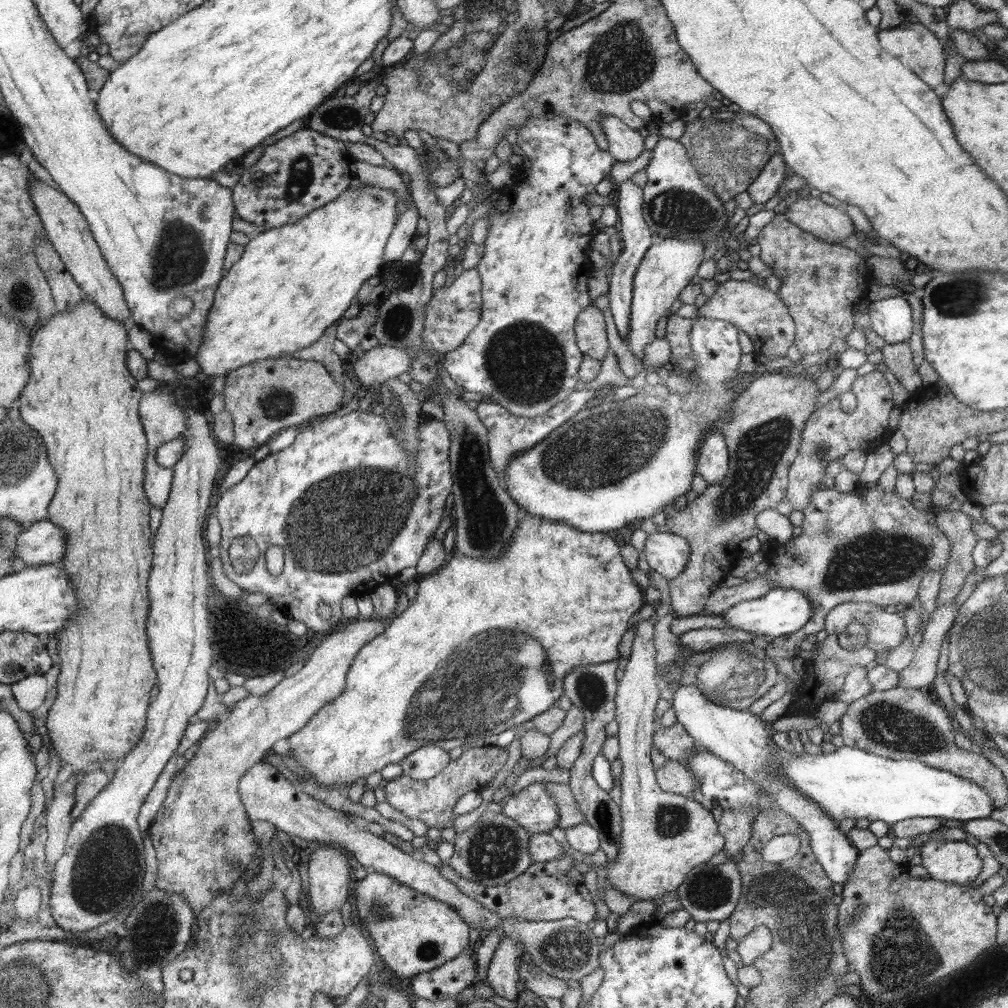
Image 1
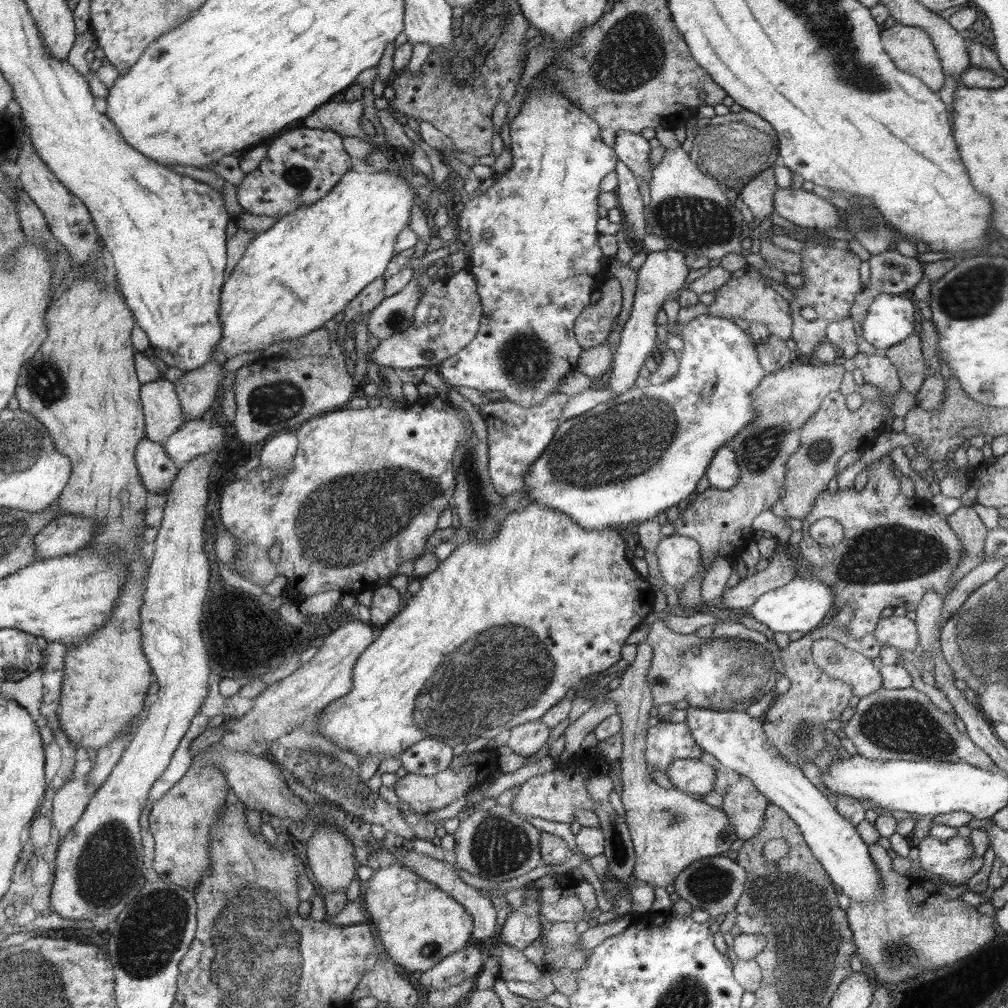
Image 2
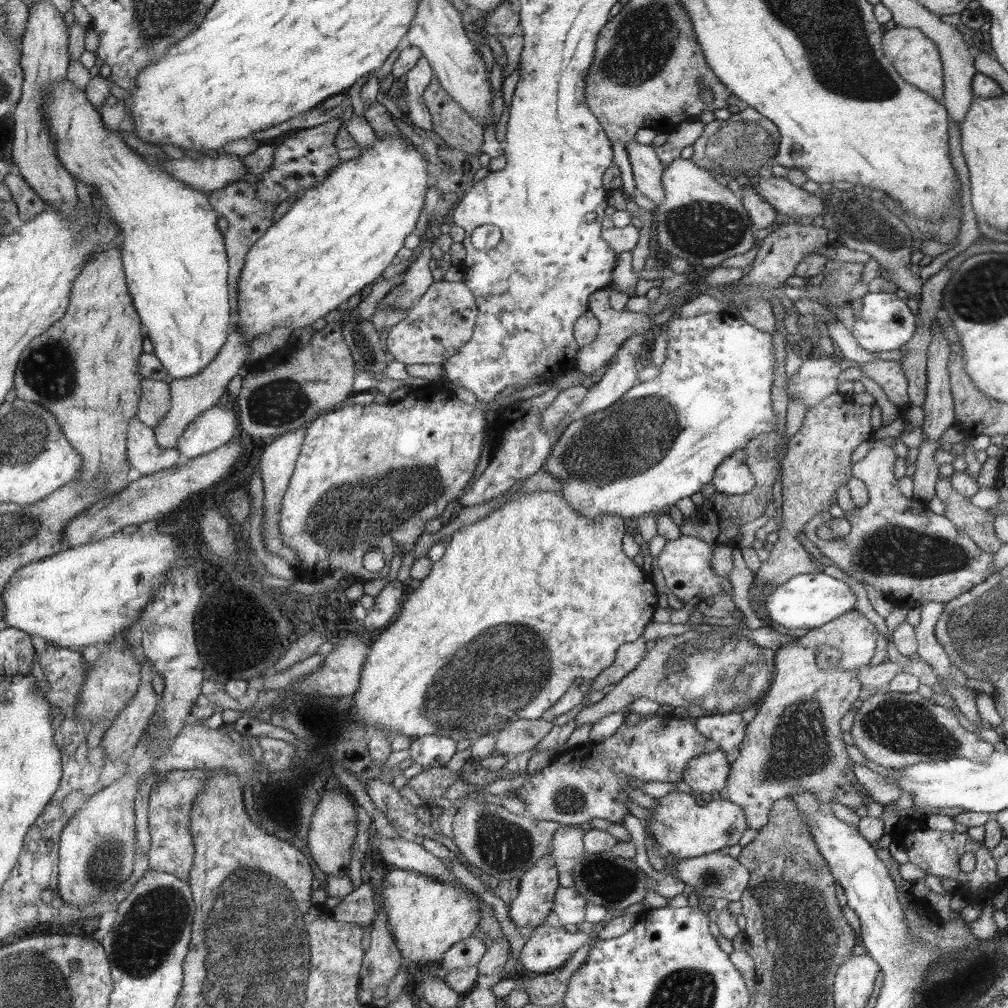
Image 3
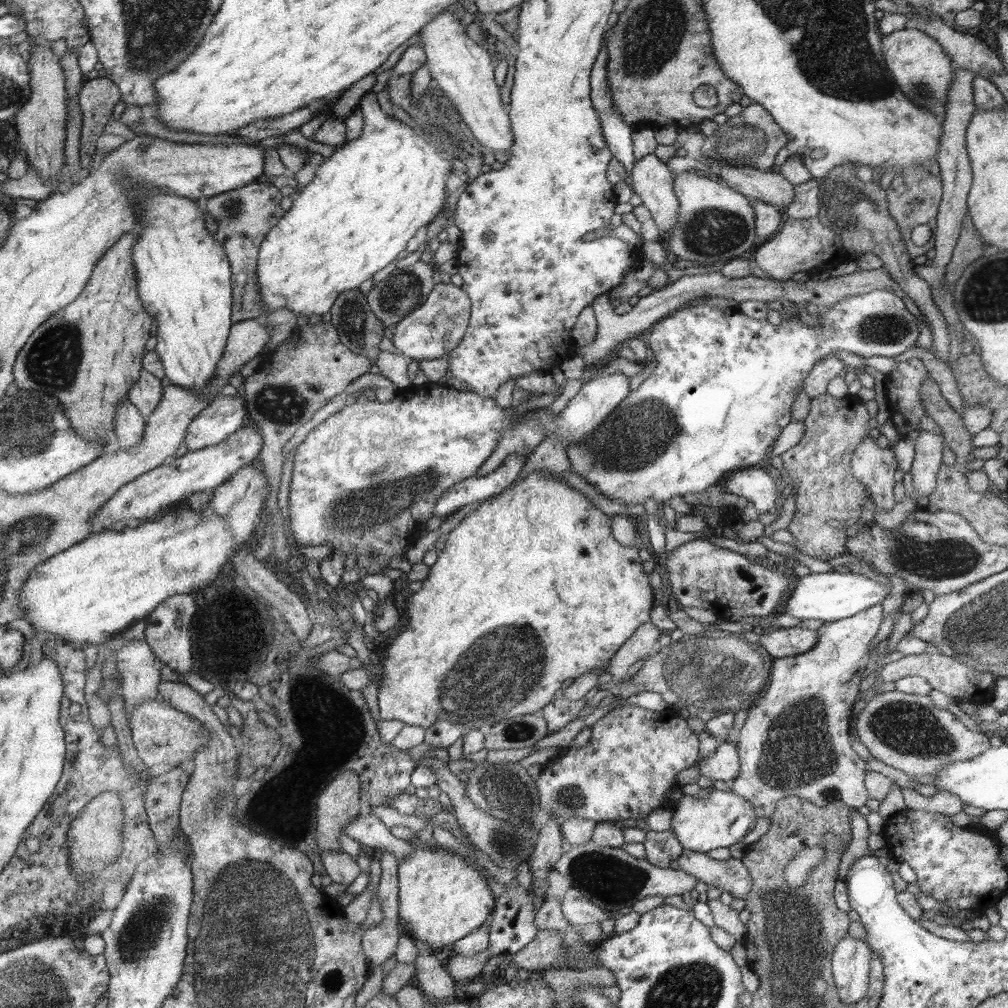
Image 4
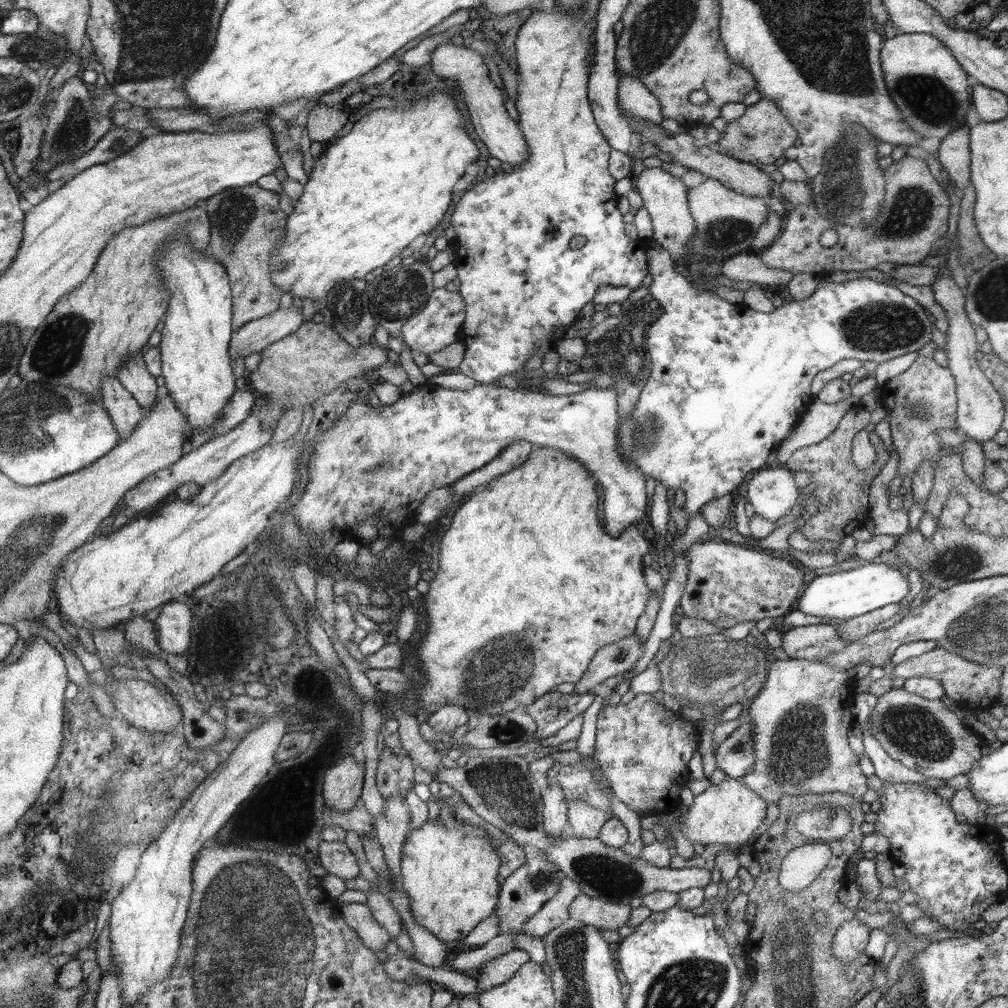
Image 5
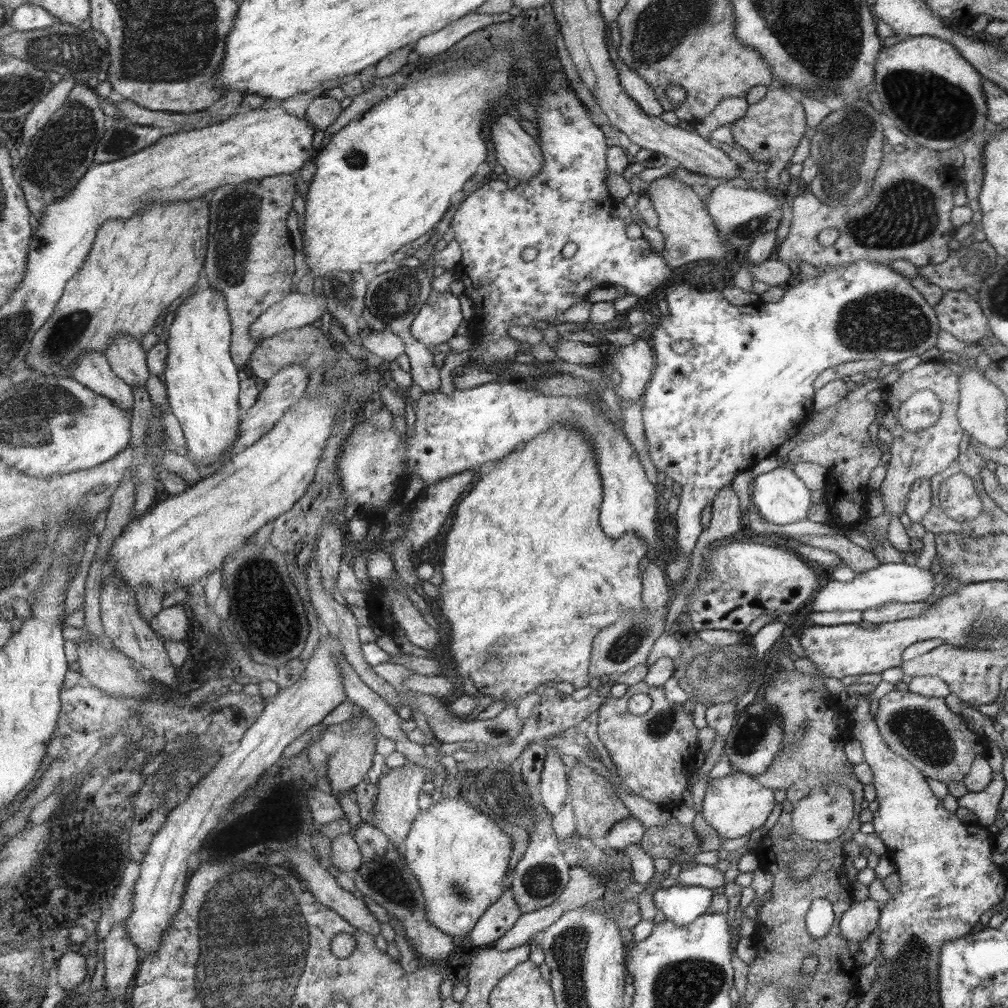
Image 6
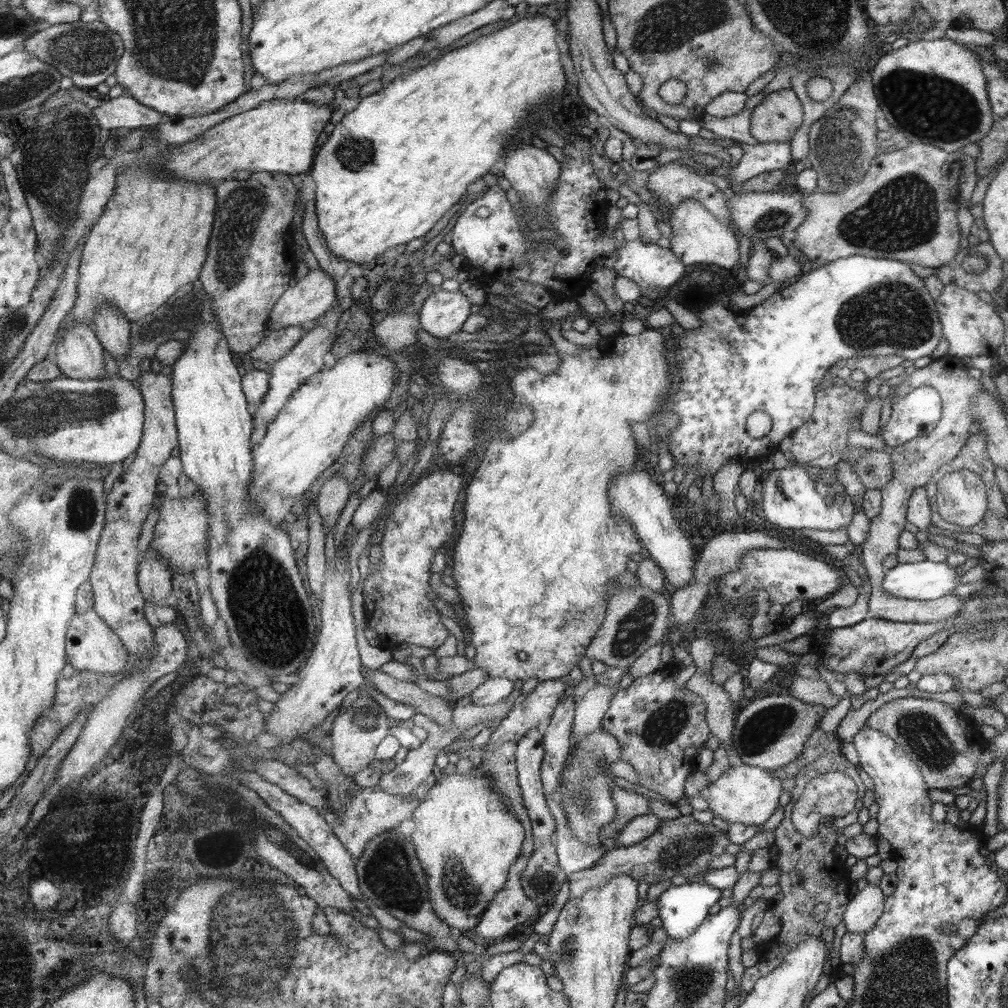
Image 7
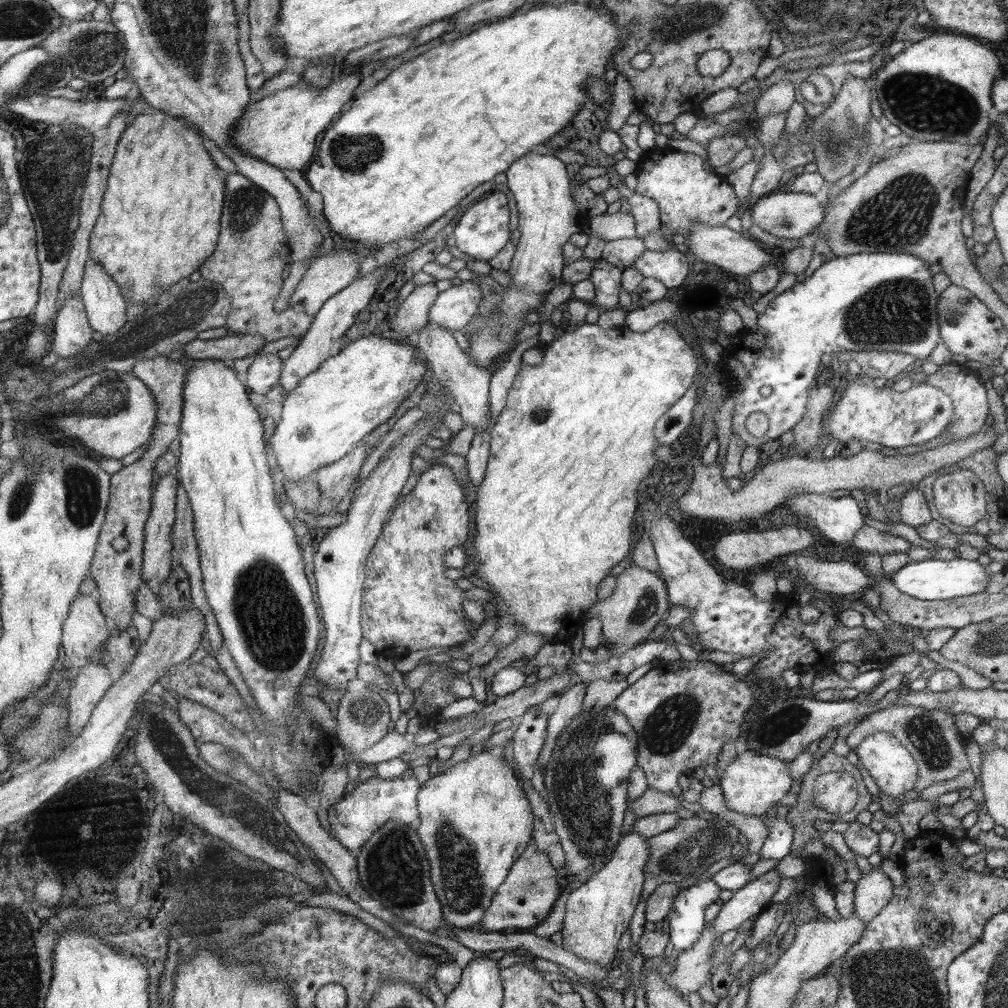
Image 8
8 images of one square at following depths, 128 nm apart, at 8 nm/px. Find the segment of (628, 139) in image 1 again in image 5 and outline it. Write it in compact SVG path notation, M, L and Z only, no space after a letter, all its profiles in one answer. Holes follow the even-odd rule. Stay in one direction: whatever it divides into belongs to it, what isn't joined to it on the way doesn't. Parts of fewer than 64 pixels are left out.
M662 167L644 168L639 176L632 177L632 181L634 189L643 198L643 207L651 216L654 240L671 253L675 262L690 256L692 250L688 244L691 244L692 236L696 232L696 221L691 215L690 196L688 196L690 188L684 185L681 178L673 176Z

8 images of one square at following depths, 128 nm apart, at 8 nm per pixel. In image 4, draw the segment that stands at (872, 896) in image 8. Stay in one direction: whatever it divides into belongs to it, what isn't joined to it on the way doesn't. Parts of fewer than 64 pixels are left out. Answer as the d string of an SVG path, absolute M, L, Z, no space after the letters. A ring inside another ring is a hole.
M850 935L836 943L832 957L832 974L840 999L846 1004L858 1003L871 990L871 962L874 952L866 940L854 939Z

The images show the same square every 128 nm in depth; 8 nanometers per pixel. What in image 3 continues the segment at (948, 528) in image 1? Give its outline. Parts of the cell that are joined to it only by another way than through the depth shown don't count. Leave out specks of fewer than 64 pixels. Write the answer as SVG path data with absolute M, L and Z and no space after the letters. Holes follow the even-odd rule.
M950 476L938 479L935 492L935 496L946 506L944 515L949 517L956 527L968 533L976 545L988 553L995 553L1003 545L994 533L994 520L997 516L990 509L976 507L970 497L954 491Z

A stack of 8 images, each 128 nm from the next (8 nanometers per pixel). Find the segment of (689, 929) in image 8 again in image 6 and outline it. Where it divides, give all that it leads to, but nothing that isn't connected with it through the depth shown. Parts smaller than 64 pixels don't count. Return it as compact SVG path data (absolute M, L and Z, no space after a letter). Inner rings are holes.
M673 885L656 889L653 894L655 907L667 920L680 927L688 927L703 916L714 898L710 887Z

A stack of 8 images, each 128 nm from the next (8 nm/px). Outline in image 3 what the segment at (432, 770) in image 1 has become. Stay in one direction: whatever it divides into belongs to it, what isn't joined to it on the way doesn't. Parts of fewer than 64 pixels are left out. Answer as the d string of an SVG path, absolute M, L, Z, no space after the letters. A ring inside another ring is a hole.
M430 734L418 737L409 748L412 762L424 768L444 767L454 756L456 740L443 734Z

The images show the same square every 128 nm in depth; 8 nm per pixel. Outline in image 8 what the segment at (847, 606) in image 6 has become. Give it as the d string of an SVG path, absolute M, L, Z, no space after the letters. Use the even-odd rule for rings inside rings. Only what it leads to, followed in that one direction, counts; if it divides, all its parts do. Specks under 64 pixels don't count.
M960 557L952 560L929 559L906 564L902 570L889 576L900 593L920 600L946 600L958 596L972 596L986 591L988 584L995 578L986 571L986 566L977 560Z

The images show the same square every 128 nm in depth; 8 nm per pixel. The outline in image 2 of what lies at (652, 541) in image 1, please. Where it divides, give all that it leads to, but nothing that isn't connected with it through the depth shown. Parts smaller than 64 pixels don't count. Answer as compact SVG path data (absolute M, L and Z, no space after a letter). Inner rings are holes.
M676 534L665 536L655 553L664 580L677 592L702 574L700 543L694 539Z

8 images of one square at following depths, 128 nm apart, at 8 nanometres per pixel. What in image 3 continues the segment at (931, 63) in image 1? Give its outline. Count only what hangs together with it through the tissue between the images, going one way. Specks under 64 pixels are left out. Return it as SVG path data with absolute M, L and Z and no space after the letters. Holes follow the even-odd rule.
M896 25L888 30L883 38L883 49L889 61L899 71L900 76L908 81L908 84L923 89L924 93L930 94L936 101L943 101L943 92L946 79L943 76L942 54L939 45L928 37L919 28L906 28Z

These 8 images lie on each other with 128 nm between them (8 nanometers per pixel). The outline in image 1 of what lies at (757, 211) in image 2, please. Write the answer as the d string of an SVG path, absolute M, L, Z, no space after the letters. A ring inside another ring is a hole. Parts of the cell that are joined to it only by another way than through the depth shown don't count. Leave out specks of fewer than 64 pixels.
M776 153L772 156L770 162L760 172L759 178L751 187L748 187L748 194L754 200L754 204L765 204L776 195L784 180L786 169L788 166L786 166L782 154Z

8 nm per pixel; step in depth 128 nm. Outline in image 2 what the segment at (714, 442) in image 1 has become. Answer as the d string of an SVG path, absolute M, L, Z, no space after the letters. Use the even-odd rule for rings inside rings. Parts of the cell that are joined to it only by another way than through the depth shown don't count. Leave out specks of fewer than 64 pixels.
M725 445L716 452L711 466L707 469L706 478L712 487L726 490L738 482L738 474L740 467L736 462L735 453Z

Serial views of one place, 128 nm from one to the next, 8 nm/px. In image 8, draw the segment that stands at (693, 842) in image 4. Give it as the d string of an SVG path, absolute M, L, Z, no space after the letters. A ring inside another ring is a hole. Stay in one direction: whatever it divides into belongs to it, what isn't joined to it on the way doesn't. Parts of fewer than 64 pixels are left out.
M750 749L737 753L736 759L724 768L724 775L719 781L726 807L745 816L760 816L770 806L780 802L786 792L792 788L792 776L788 770L788 761L775 756L762 755Z

